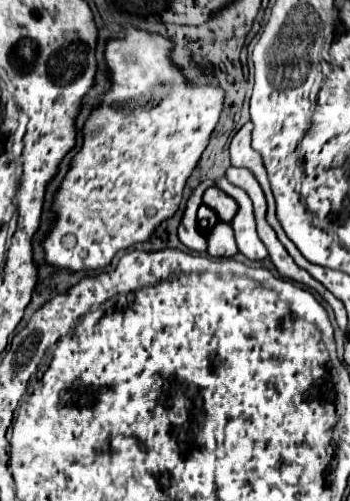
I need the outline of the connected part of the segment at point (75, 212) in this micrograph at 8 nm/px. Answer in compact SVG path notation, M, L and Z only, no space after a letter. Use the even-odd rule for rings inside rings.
M127 28L125 38L107 42L105 60L113 76L113 86L85 124L83 148L73 158L73 166L57 192L57 224L43 242L49 264L71 270L105 268L117 250L149 240L153 230L177 212L185 182L207 148L209 136L219 120L223 90L219 86L189 86L179 68L169 62L171 48L173 44L169 40L135 28Z

